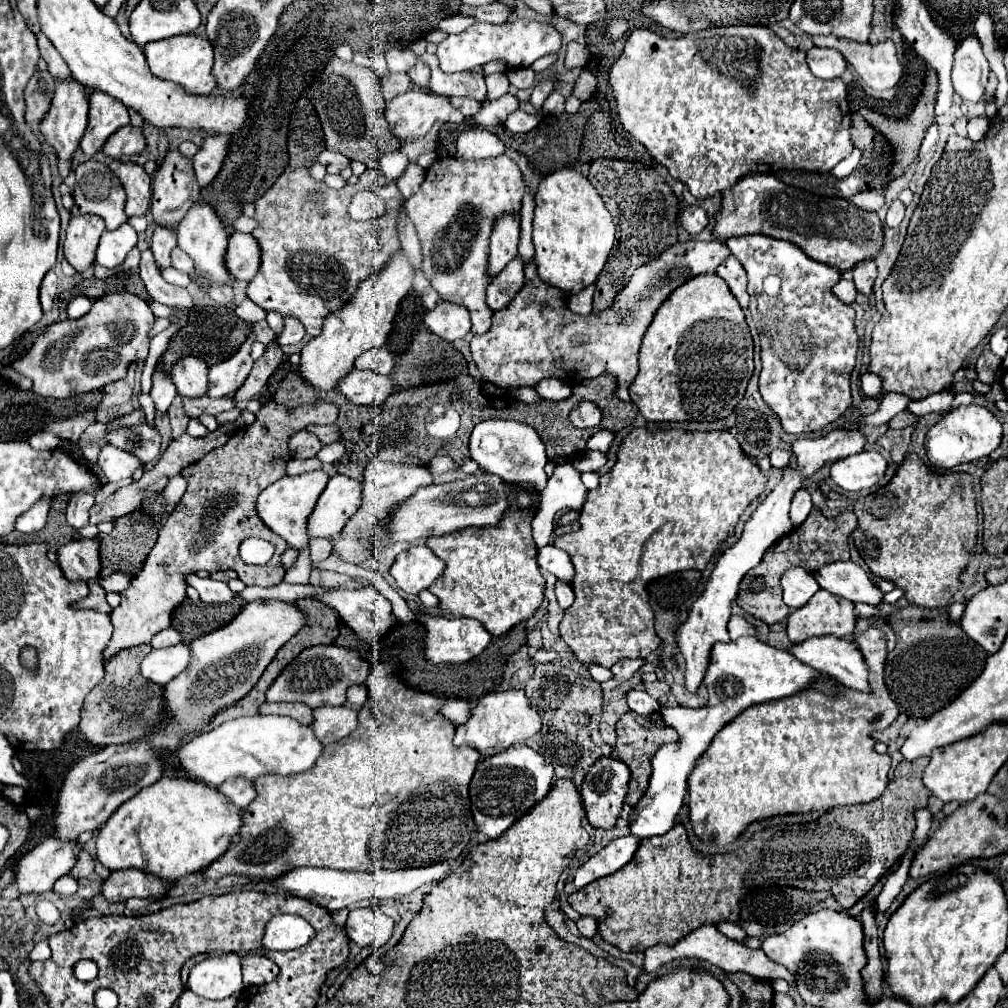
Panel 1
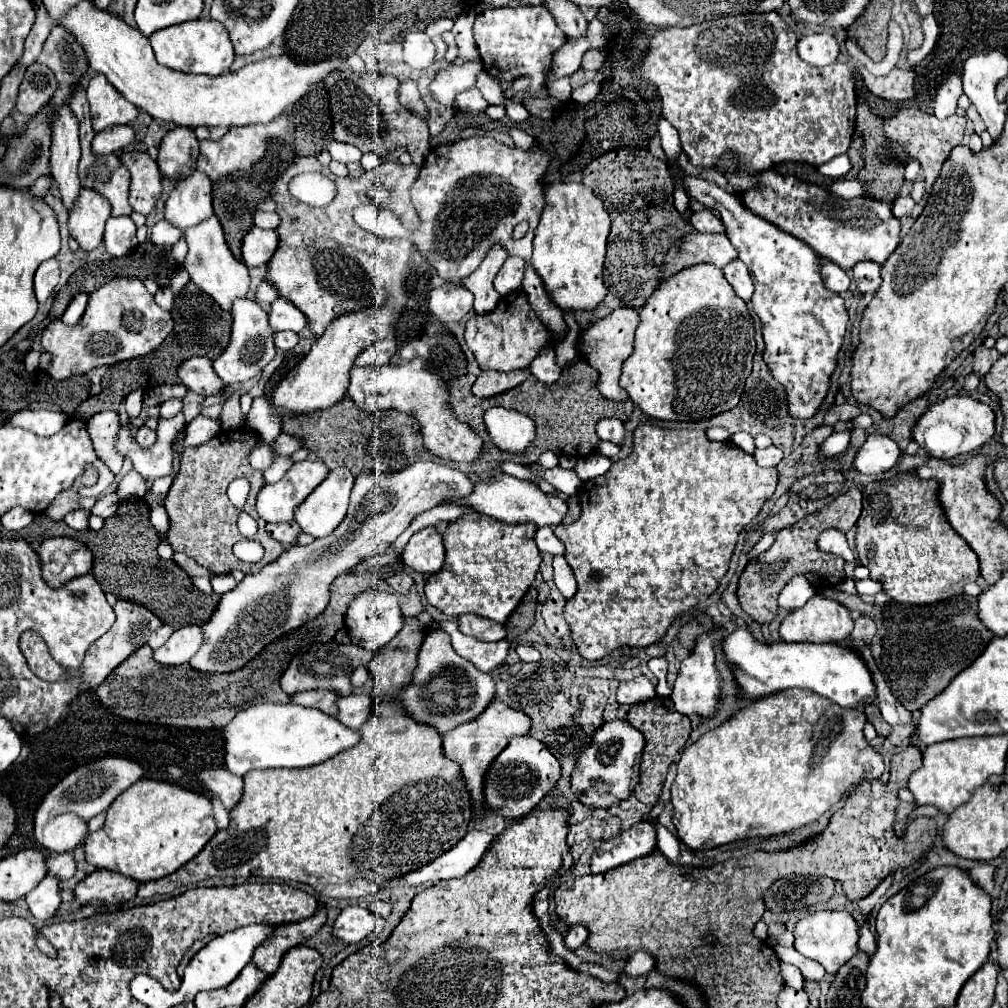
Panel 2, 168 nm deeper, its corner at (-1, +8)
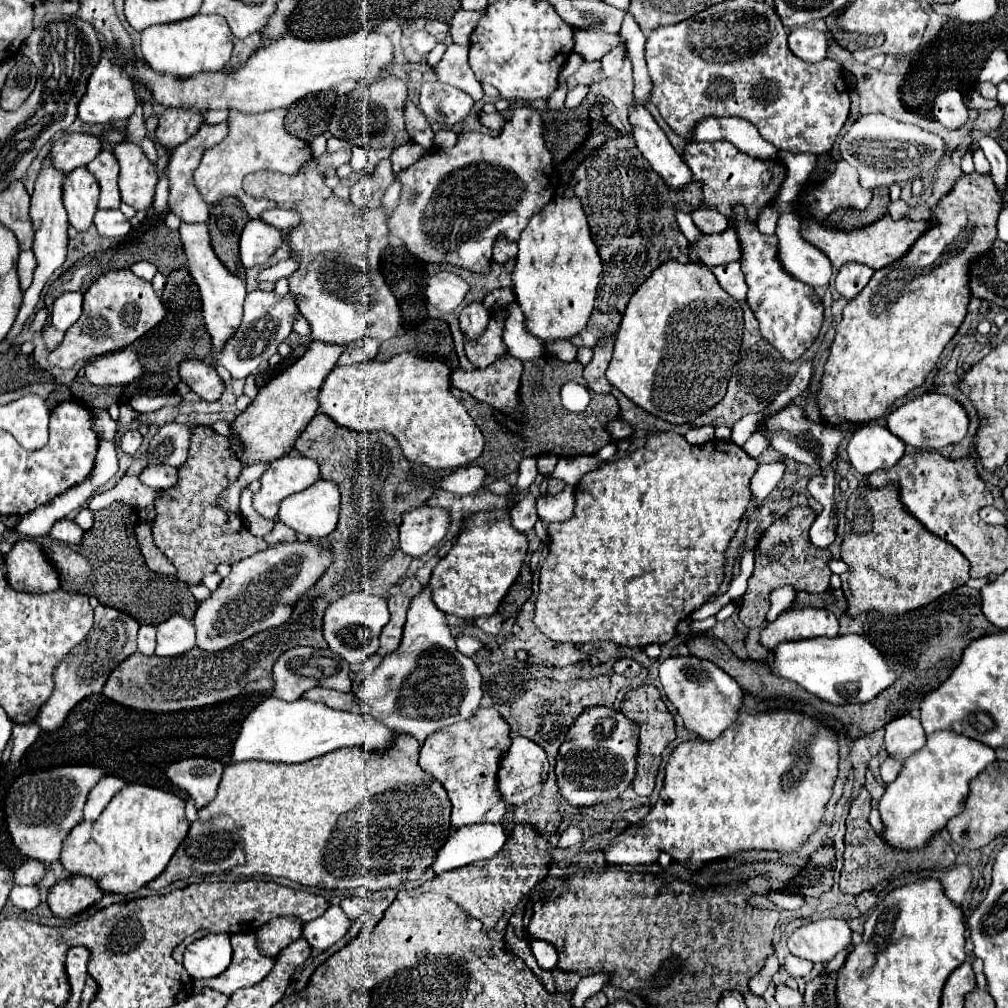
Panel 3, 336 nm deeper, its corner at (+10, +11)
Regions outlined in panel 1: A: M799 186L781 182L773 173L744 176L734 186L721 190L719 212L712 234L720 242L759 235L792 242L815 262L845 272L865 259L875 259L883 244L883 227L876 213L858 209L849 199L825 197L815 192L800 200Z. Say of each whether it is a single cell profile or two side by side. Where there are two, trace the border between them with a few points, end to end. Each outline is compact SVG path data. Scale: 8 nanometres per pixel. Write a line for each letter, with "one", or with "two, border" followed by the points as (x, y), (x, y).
A: one

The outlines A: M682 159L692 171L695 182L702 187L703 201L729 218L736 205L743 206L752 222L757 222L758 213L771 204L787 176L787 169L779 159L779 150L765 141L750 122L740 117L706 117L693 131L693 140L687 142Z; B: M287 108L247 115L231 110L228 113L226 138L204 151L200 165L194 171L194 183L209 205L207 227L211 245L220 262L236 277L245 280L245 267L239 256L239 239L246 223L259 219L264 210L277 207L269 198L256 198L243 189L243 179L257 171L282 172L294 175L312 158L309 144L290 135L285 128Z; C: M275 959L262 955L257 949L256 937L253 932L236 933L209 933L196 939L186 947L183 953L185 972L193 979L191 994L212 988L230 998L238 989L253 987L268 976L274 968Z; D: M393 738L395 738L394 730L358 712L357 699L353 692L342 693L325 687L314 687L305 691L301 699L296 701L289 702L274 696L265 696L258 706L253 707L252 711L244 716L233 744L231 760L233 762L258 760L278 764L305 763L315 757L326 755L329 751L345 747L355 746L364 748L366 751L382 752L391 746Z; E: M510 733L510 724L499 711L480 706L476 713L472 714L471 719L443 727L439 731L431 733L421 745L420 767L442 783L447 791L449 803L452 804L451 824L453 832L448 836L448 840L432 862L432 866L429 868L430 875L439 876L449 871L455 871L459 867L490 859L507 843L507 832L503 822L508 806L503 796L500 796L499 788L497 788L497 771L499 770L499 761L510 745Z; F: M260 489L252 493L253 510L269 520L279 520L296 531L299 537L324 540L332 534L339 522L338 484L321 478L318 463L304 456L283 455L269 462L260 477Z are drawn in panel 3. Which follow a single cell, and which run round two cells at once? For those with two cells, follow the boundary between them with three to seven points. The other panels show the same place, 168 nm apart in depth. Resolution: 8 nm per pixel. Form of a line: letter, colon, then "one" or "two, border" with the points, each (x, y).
A: two, border (693, 140), (728, 140), (752, 157), (761, 159), (778, 158)
B: two, border (209, 206), (218, 203), (227, 195), (233, 195), (240, 201), (251, 218)
C: two, border (231, 935), (232, 955), (227, 968), (214, 977), (193, 980)
D: two, border (301, 698), (323, 702), (336, 709), (357, 711)
E: two, border (502, 824), (500, 822), (480, 822), (464, 824), (453, 830)
F: two, border (321, 478), (318, 478), (305, 489), (286, 497), (279, 504), (277, 519)

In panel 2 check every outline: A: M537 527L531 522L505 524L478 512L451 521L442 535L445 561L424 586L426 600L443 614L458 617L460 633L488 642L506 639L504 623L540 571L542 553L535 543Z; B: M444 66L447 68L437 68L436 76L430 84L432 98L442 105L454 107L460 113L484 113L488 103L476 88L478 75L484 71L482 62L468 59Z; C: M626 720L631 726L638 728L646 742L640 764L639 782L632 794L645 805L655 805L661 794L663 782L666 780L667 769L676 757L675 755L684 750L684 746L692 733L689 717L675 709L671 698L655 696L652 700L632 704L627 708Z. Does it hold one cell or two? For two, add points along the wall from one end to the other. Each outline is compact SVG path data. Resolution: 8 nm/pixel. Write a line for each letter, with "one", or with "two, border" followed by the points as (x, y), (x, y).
A: two, border (457, 616), (462, 613), (474, 613), (503, 624)
B: two, border (475, 87), (473, 86), (461, 91), (454, 98), (454, 106)
C: one

